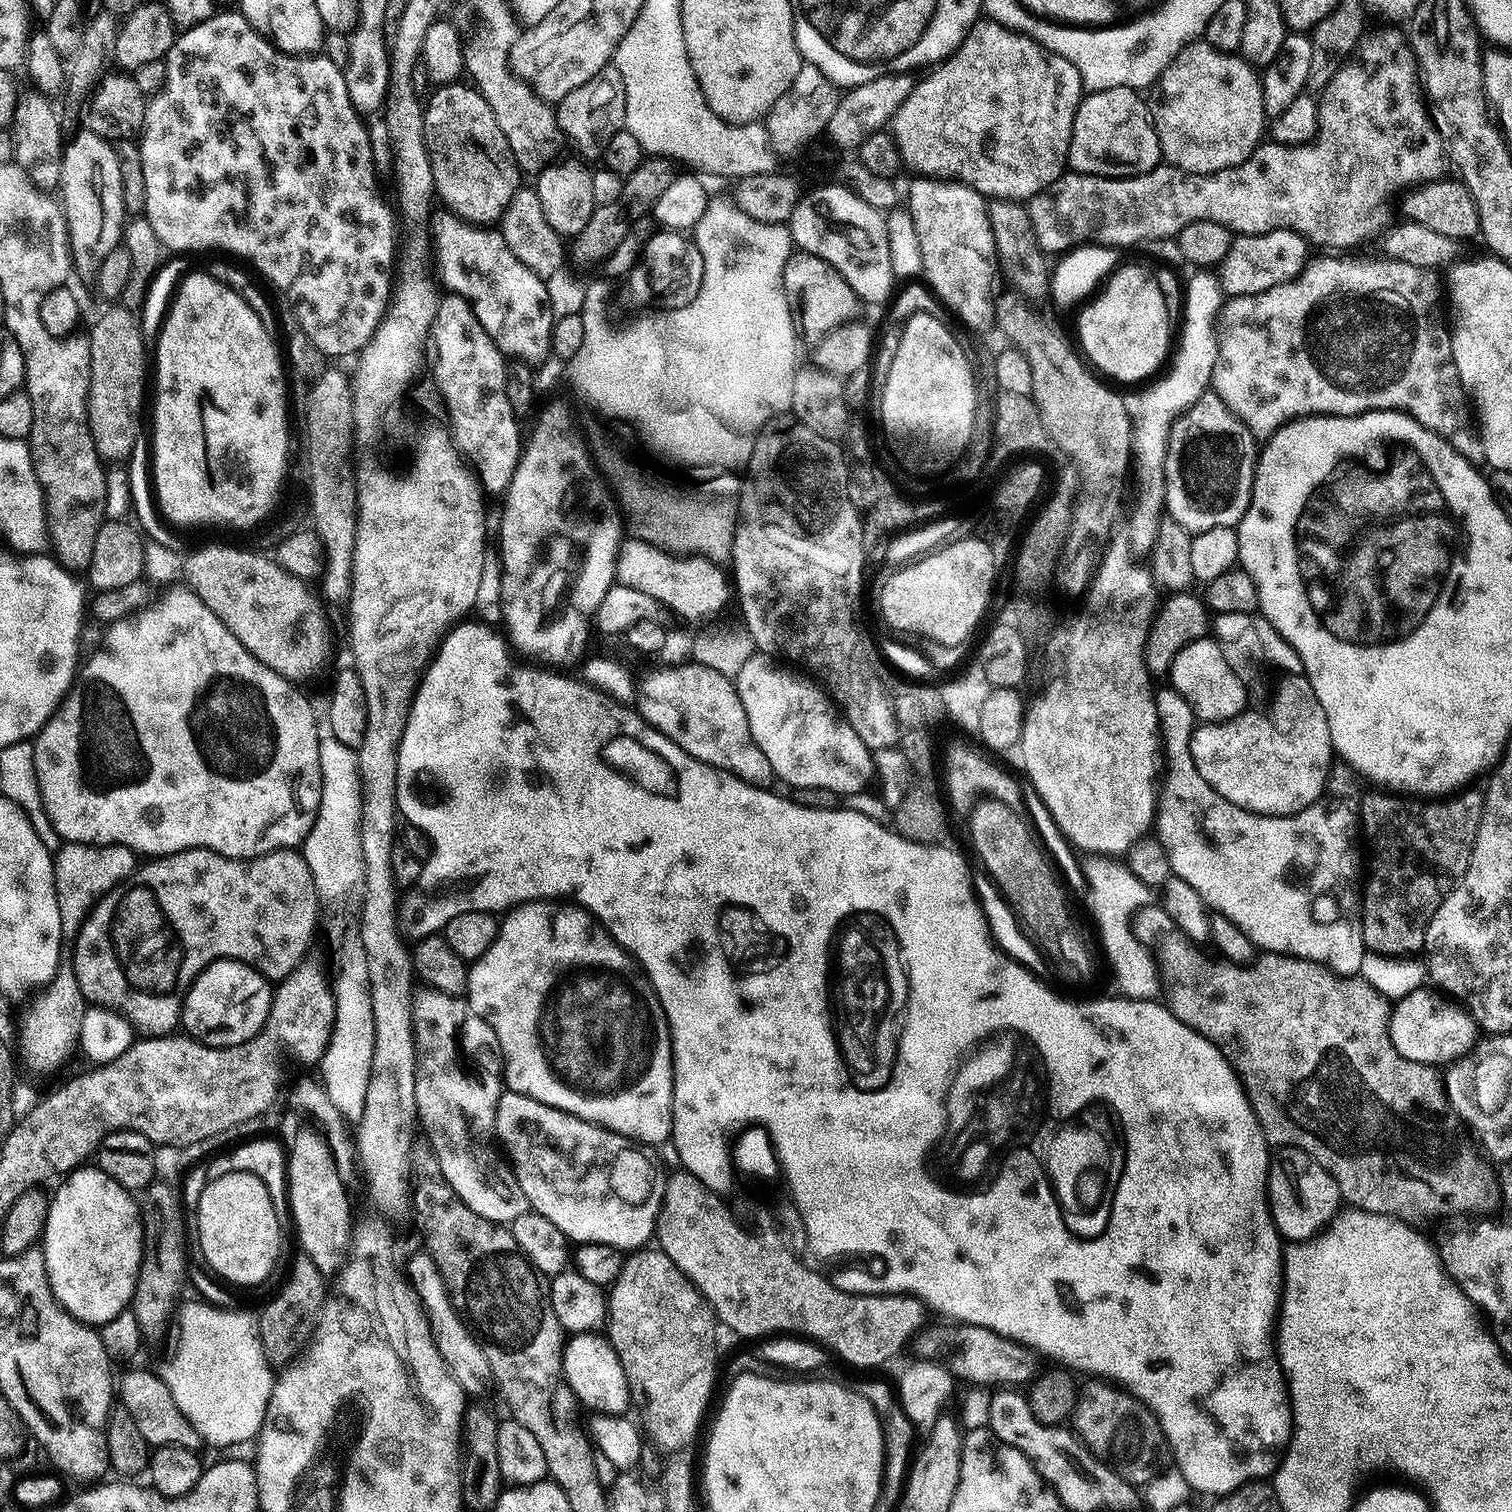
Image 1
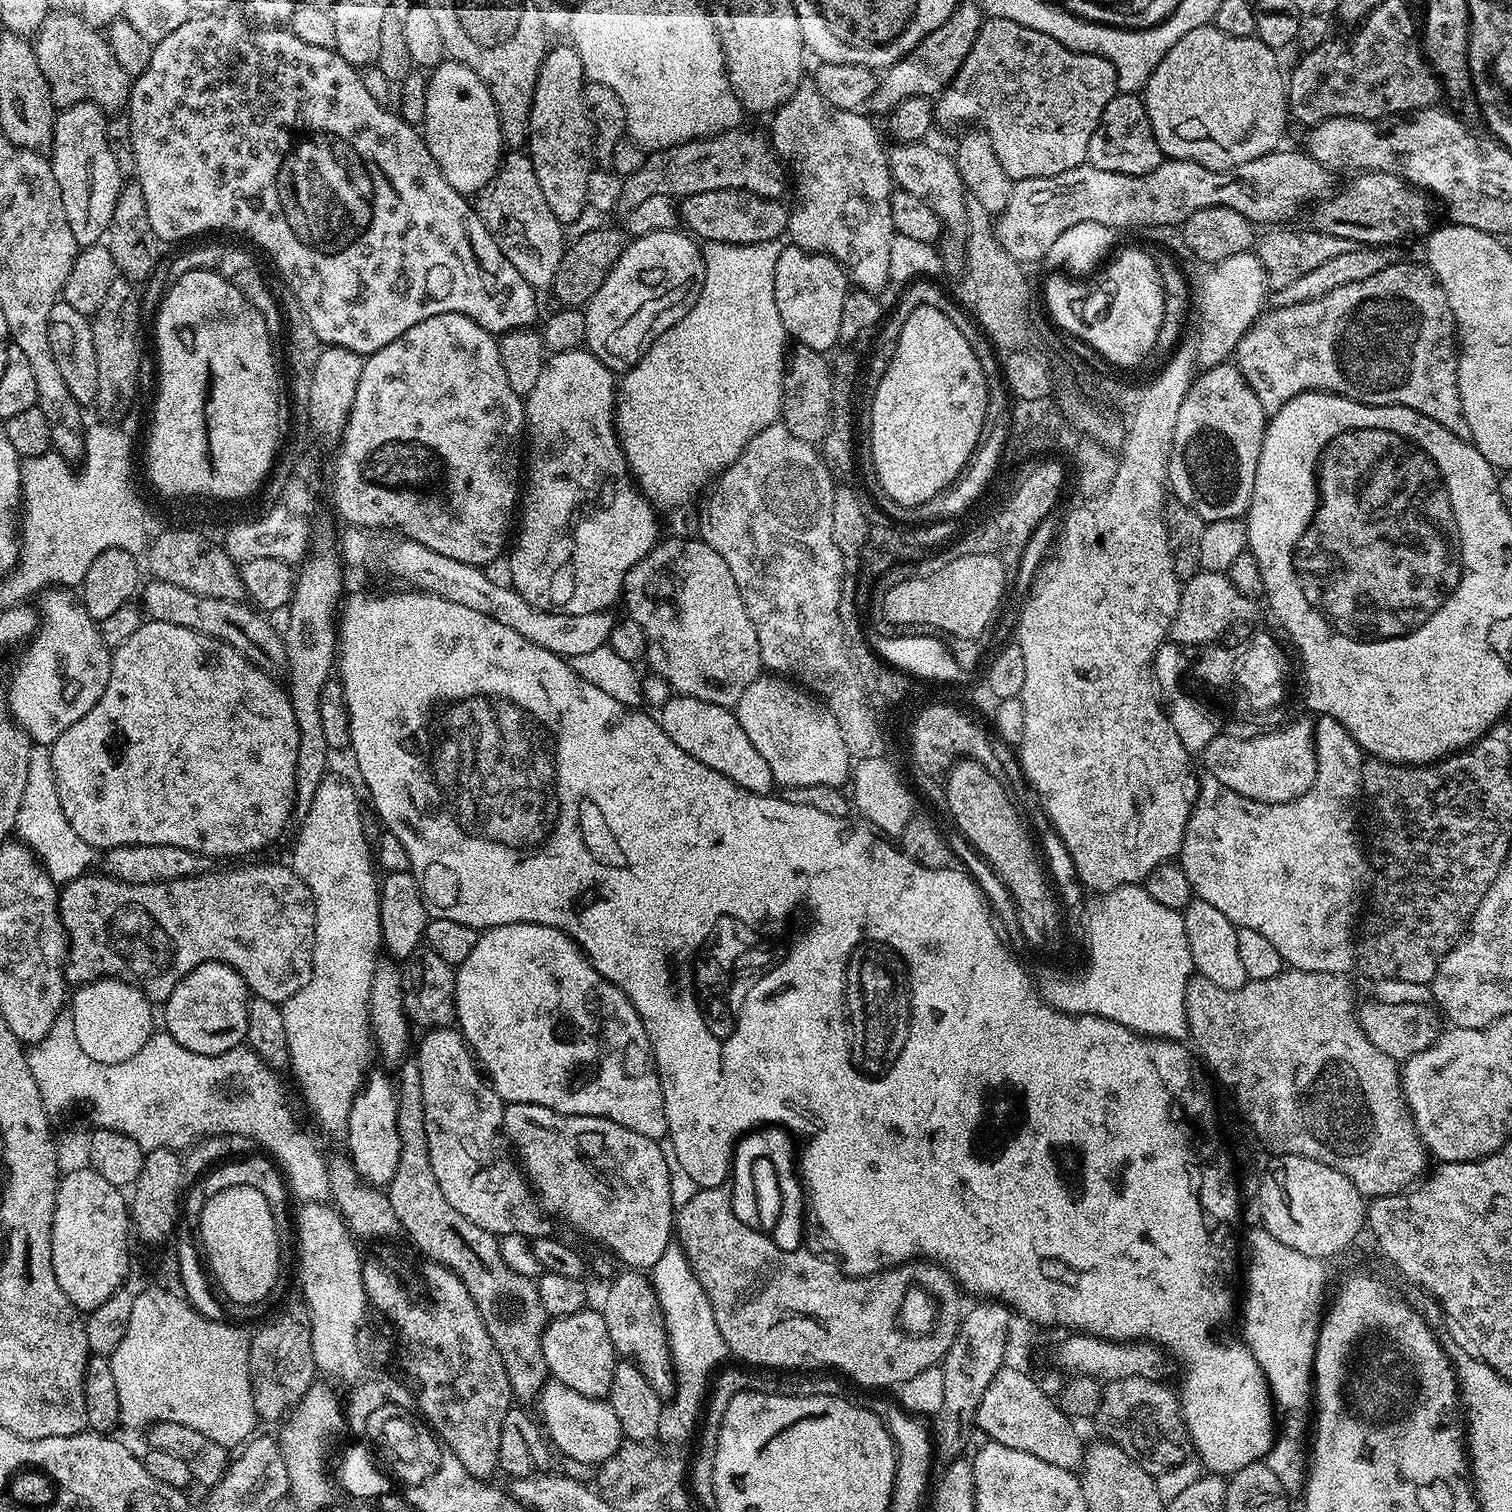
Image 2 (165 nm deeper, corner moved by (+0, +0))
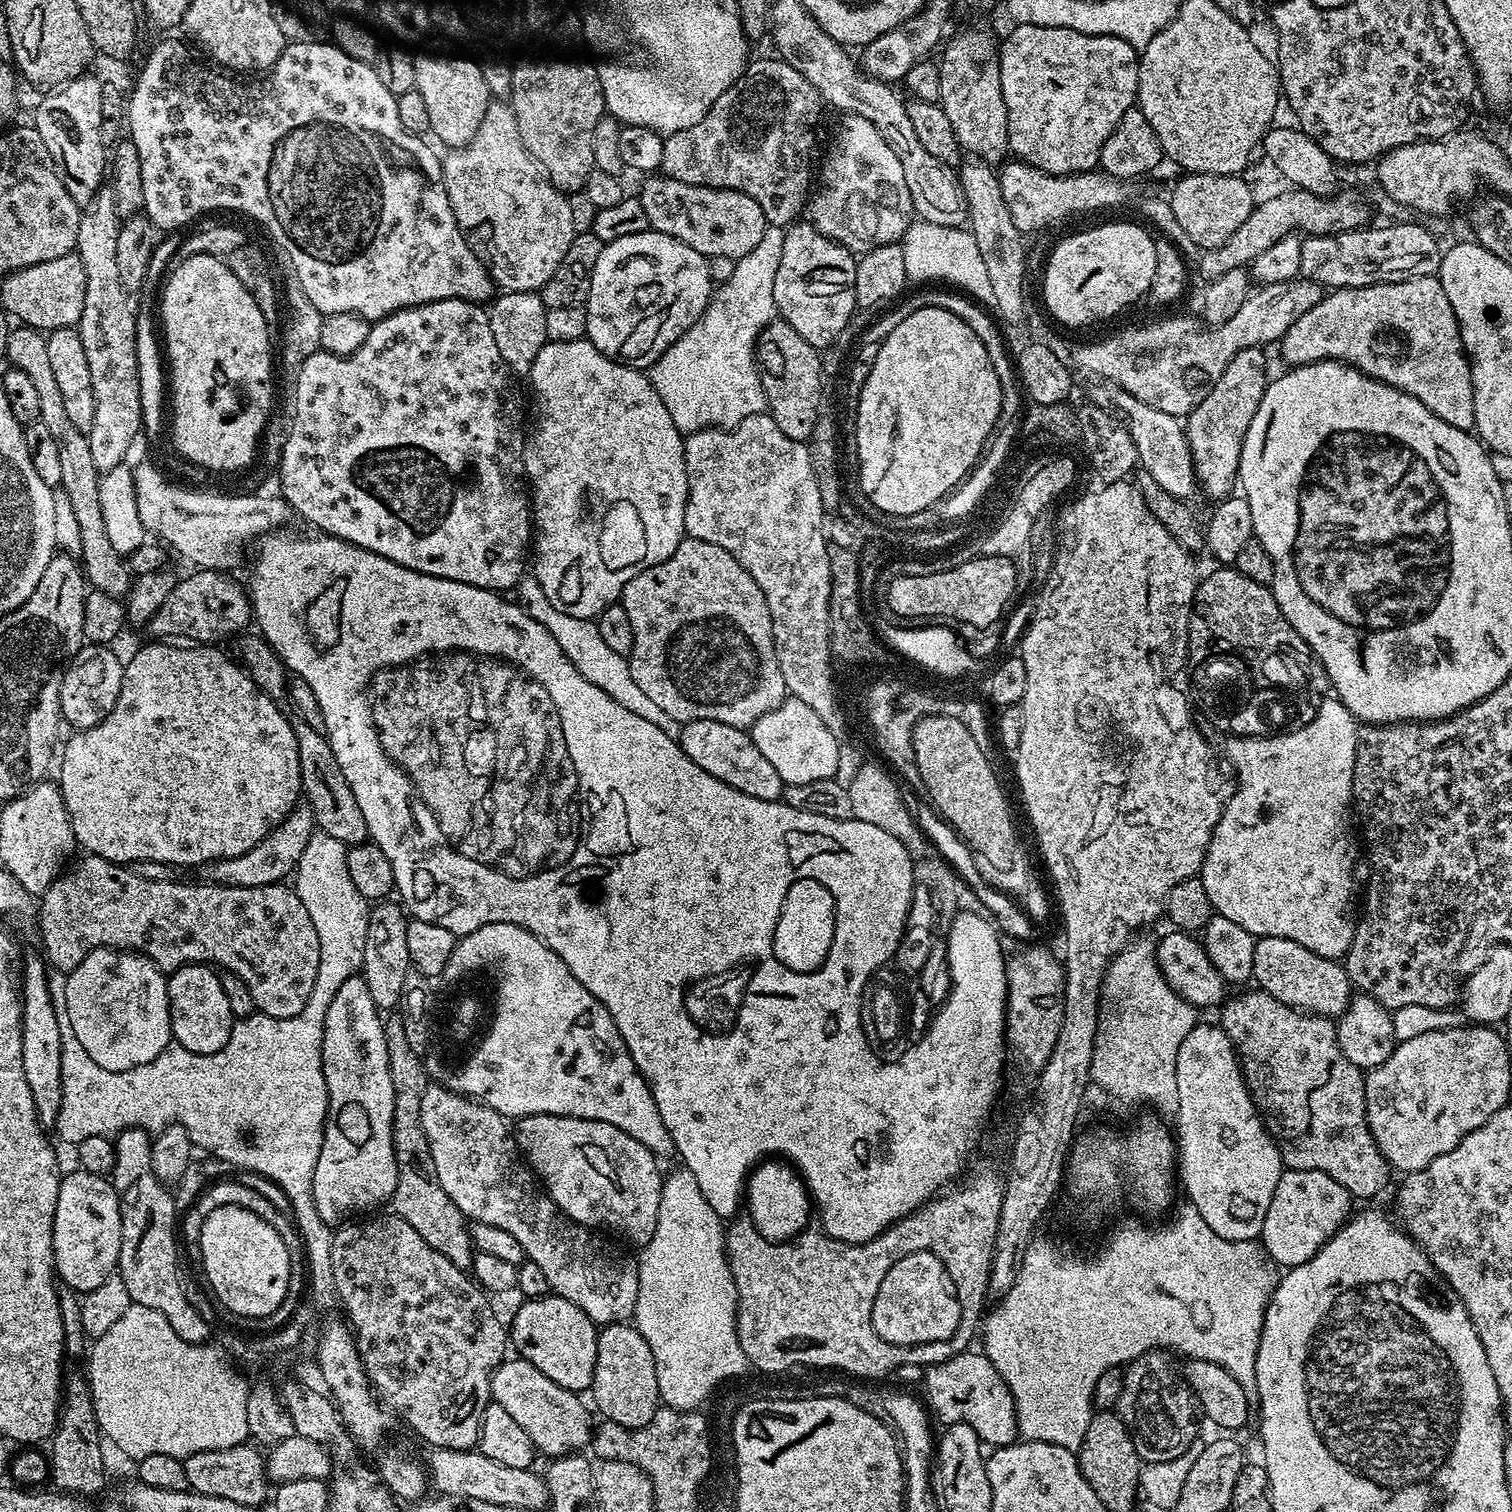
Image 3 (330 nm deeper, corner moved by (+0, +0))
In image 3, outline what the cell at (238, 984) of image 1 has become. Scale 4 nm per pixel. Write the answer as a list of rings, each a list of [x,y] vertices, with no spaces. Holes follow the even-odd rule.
[[[187,964],[185,968],[180,968],[167,977],[168,982],[168,1005],[170,1006],[170,1026],[172,1027],[172,1038],[175,1043],[182,1045],[186,1050],[190,1050],[194,1054],[214,1054],[218,1050],[222,1050],[226,1046],[226,1042],[232,1033],[234,1017],[230,1010],[230,1001],[226,999],[226,990],[222,990],[222,982],[215,967],[206,964]]]

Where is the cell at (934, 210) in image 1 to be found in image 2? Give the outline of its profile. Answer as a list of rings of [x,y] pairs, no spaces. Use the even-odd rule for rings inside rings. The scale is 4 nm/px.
[[[928,142],[915,144],[893,143],[887,149],[888,168],[892,172],[892,179],[899,187],[904,188],[914,198],[922,198],[934,210],[934,214],[945,224],[952,224],[955,220],[963,221],[966,213],[964,202],[966,192],[960,183],[960,175],[956,169],[955,159],[936,148],[931,148]]]

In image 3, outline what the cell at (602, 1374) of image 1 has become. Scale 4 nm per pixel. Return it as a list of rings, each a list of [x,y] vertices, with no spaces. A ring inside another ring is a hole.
[[[555,1294],[528,1298],[523,1301],[524,1305],[516,1312],[512,1324],[510,1320],[510,1344],[516,1347],[519,1359],[530,1362],[550,1382],[562,1386],[566,1390],[577,1394],[584,1394],[591,1389],[594,1382],[594,1366],[598,1358],[598,1326],[574,1302],[566,1302],[566,1298]]]

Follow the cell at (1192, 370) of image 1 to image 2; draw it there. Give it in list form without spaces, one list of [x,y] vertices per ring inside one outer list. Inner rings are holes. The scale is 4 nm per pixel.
[[[1255,251],[1234,254],[1234,258],[1226,258],[1221,264],[1209,267],[1205,272],[1208,273],[1200,284],[1200,337],[1195,337],[1194,340],[1196,363],[1201,369],[1225,363],[1235,353],[1240,339],[1246,335],[1257,316],[1265,311],[1266,297],[1270,292],[1266,270]]]

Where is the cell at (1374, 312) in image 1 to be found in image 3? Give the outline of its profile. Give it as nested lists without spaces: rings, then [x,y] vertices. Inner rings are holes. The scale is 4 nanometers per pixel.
[[[1439,275],[1419,276],[1418,278],[1410,278],[1406,282],[1394,282],[1393,284],[1375,284],[1365,288],[1338,288],[1329,291],[1324,299],[1318,302],[1318,306],[1314,306],[1314,310],[1306,310],[1306,314],[1302,314],[1302,318],[1298,318],[1298,322],[1294,322],[1294,326],[1290,326],[1290,330],[1286,330],[1283,340],[1279,341],[1279,348],[1281,354],[1284,355],[1285,365],[1313,364],[1319,360],[1341,360],[1348,367],[1356,368],[1362,374],[1366,374],[1386,386],[1394,386],[1406,394],[1418,398],[1418,402],[1422,402],[1422,406],[1426,406],[1426,410],[1430,410],[1430,414],[1442,418],[1442,422],[1450,422],[1450,426],[1458,426],[1458,430],[1466,430],[1467,432],[1472,432],[1475,429],[1472,361],[1468,359],[1464,349],[1460,323],[1454,314],[1454,306],[1450,306],[1450,298],[1446,298],[1446,290],[1442,290]]]

